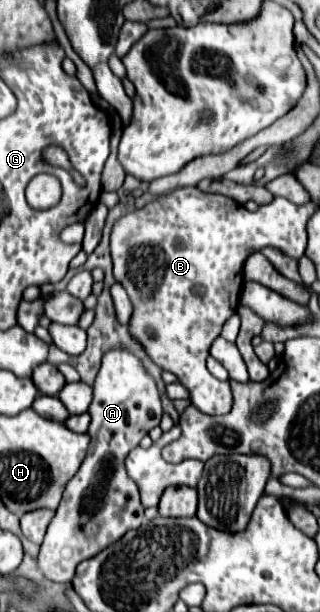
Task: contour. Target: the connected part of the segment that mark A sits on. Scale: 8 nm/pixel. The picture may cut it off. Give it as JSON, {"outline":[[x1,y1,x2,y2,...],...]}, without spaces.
{"outline":[[123,349,105,353,93,383,93,401,87,413,91,415,87,433,91,437,89,453,65,487,61,505,47,527,37,559,43,575,57,583,71,581,81,561,97,555,129,529,137,529,143,523,143,505,135,481,125,473,125,457,159,425,163,415,155,381,147,375,141,361]]}

